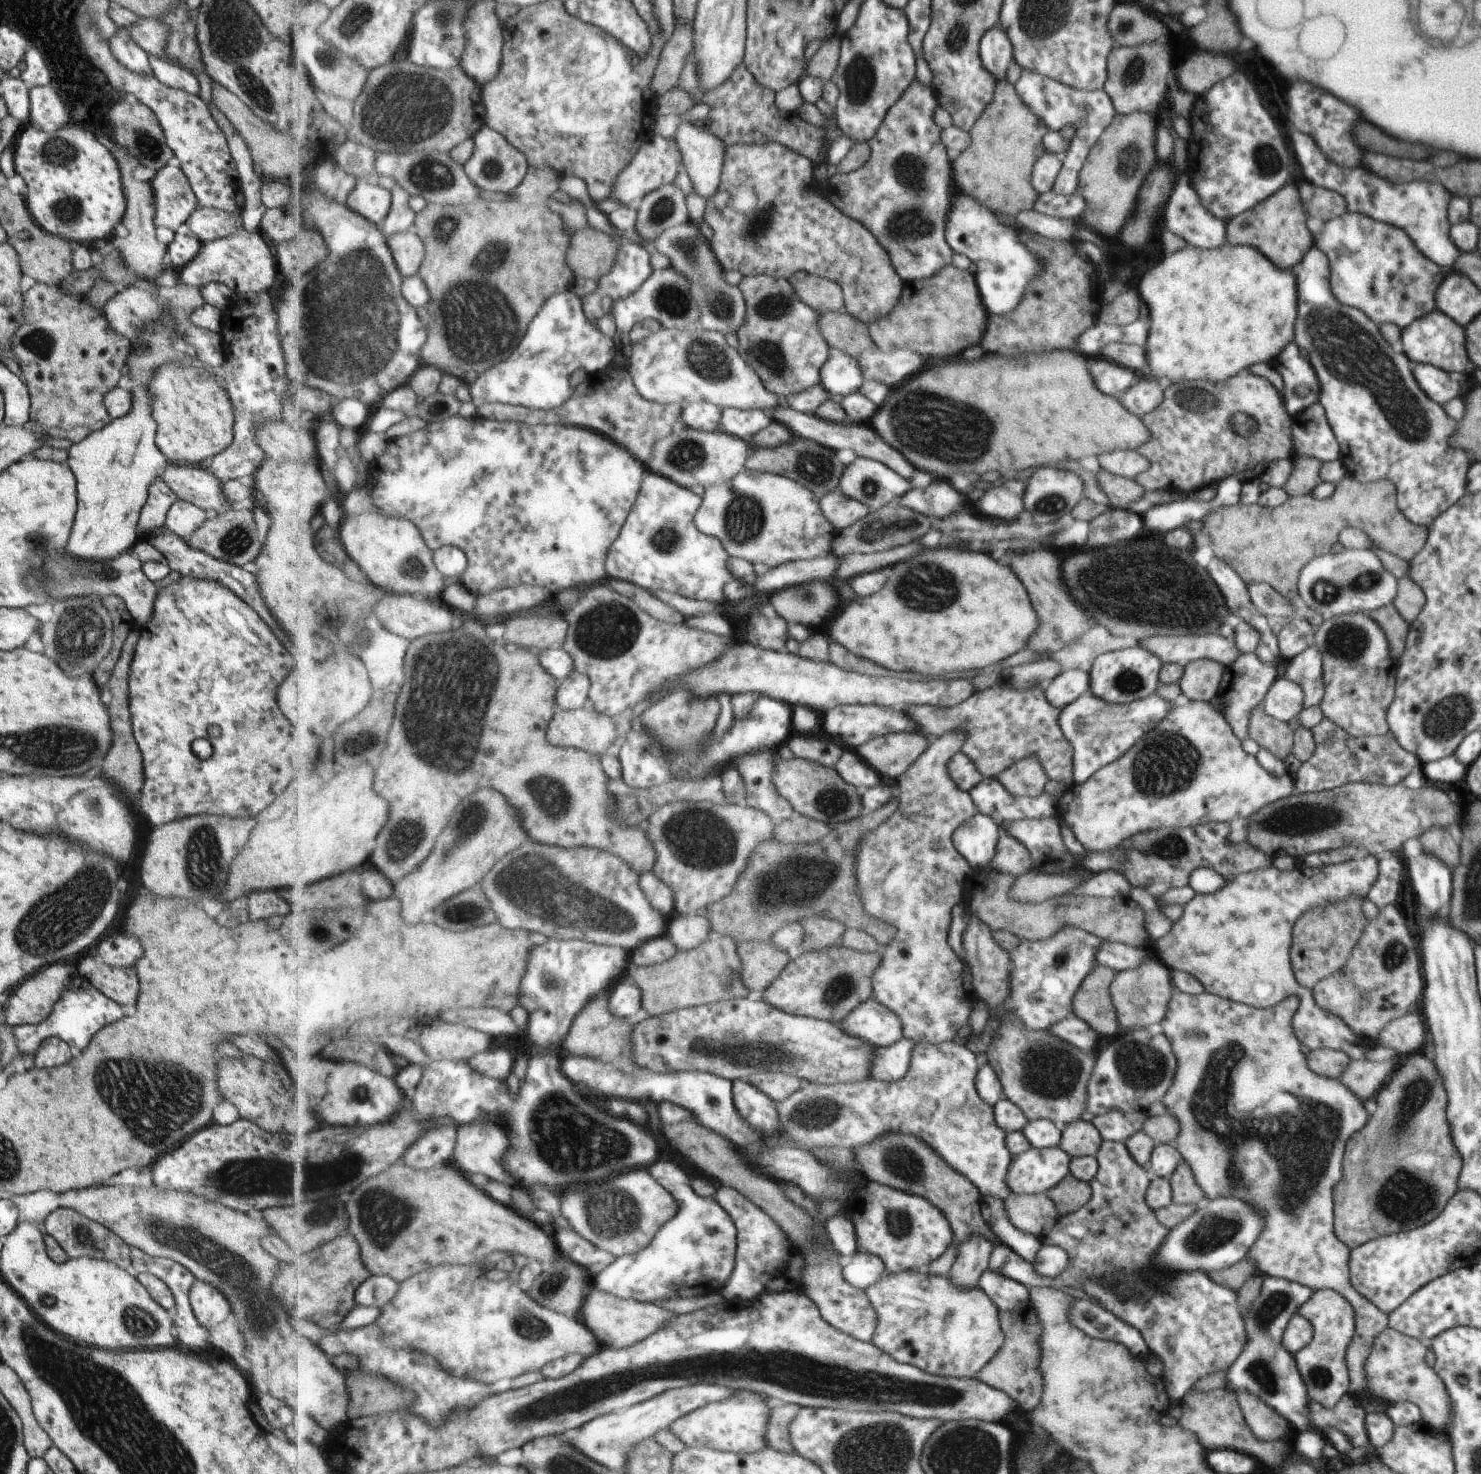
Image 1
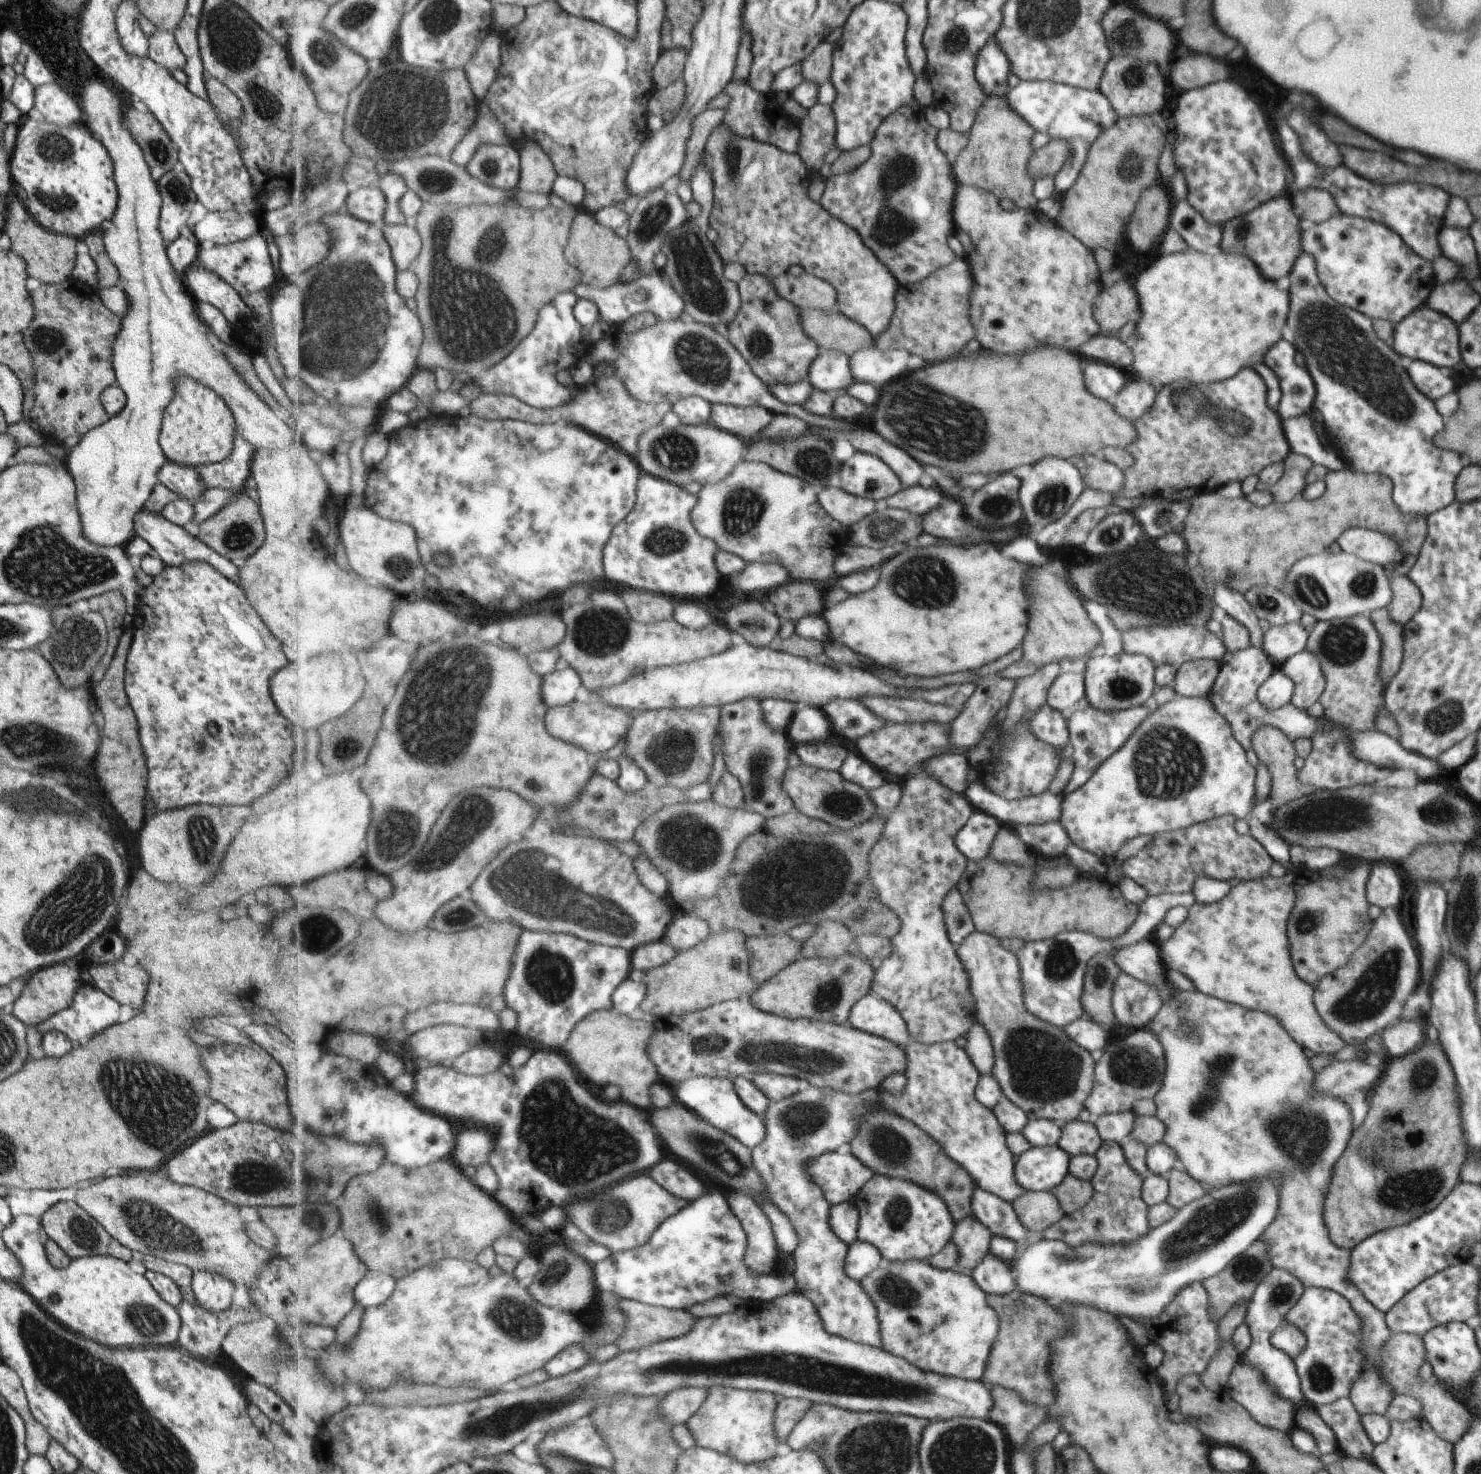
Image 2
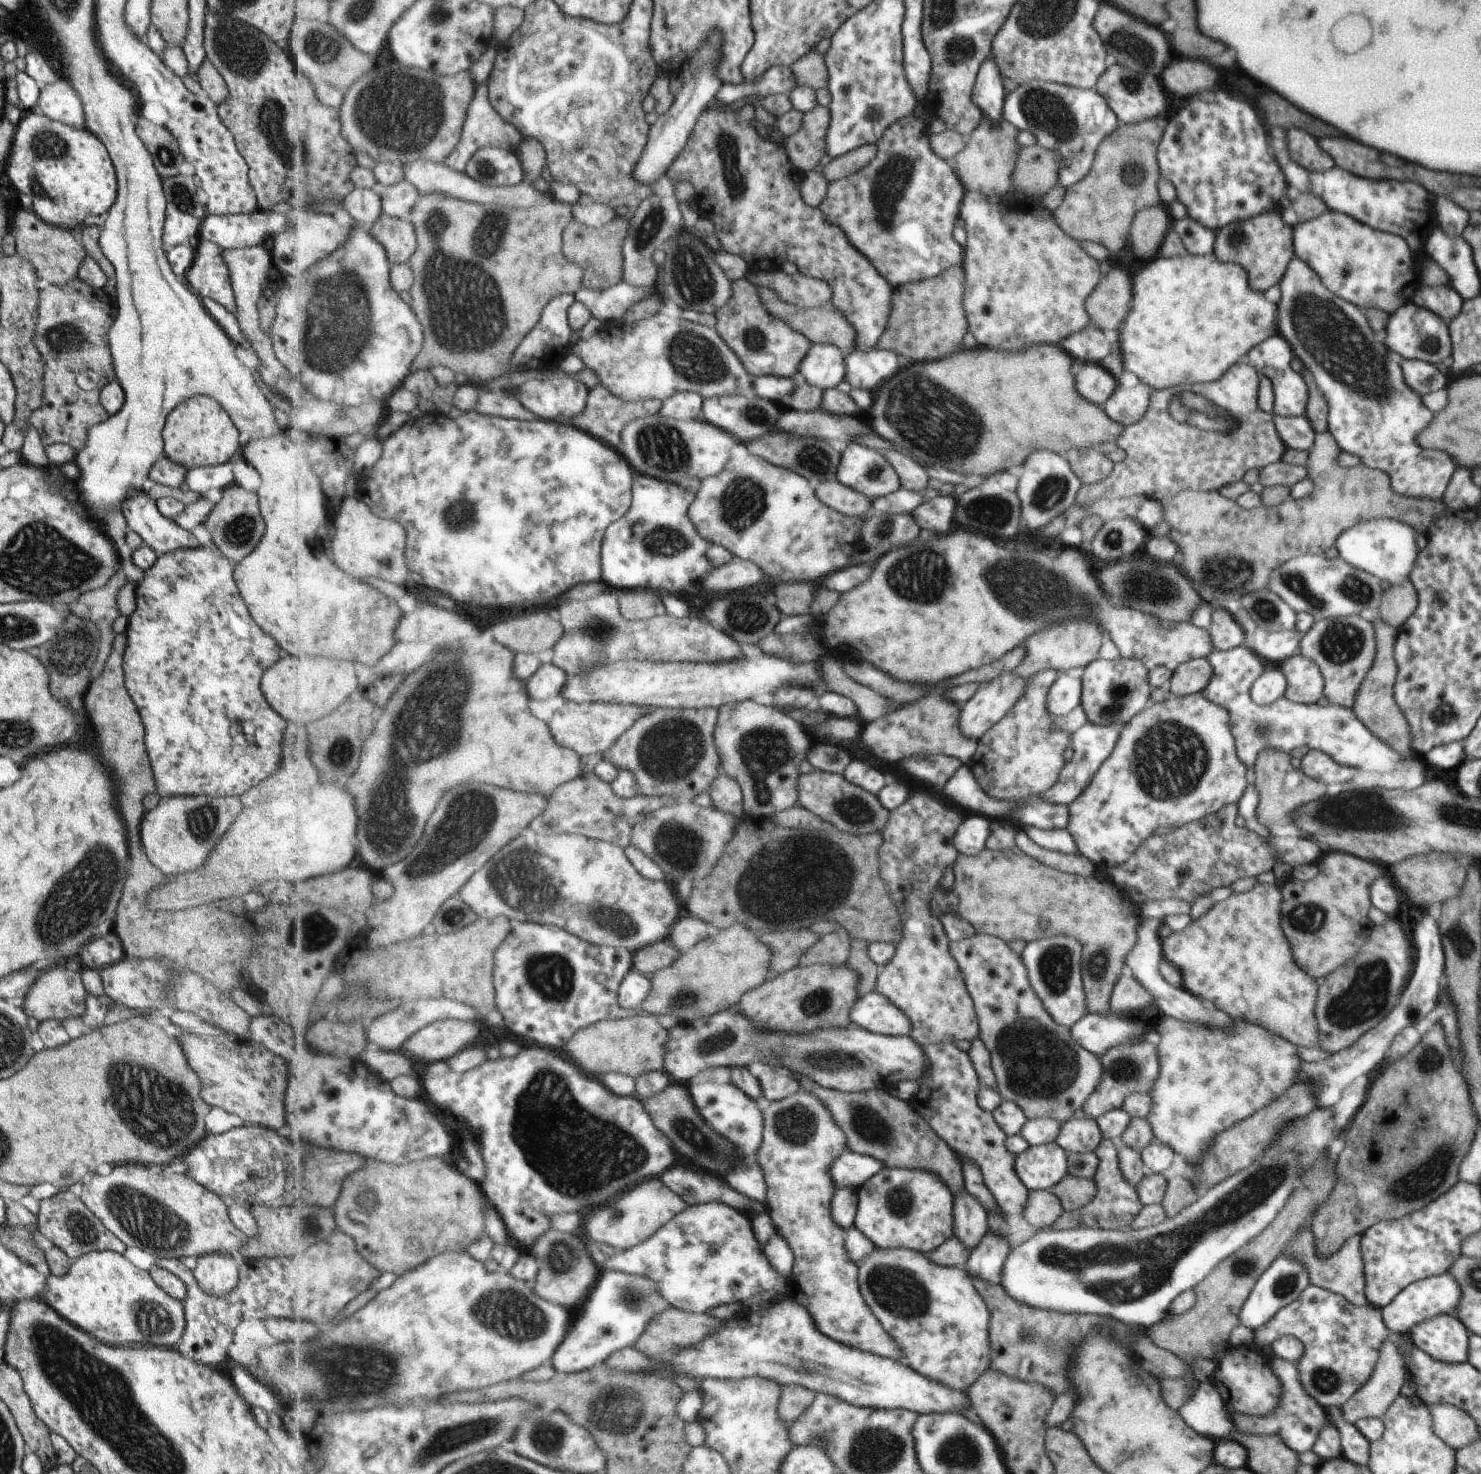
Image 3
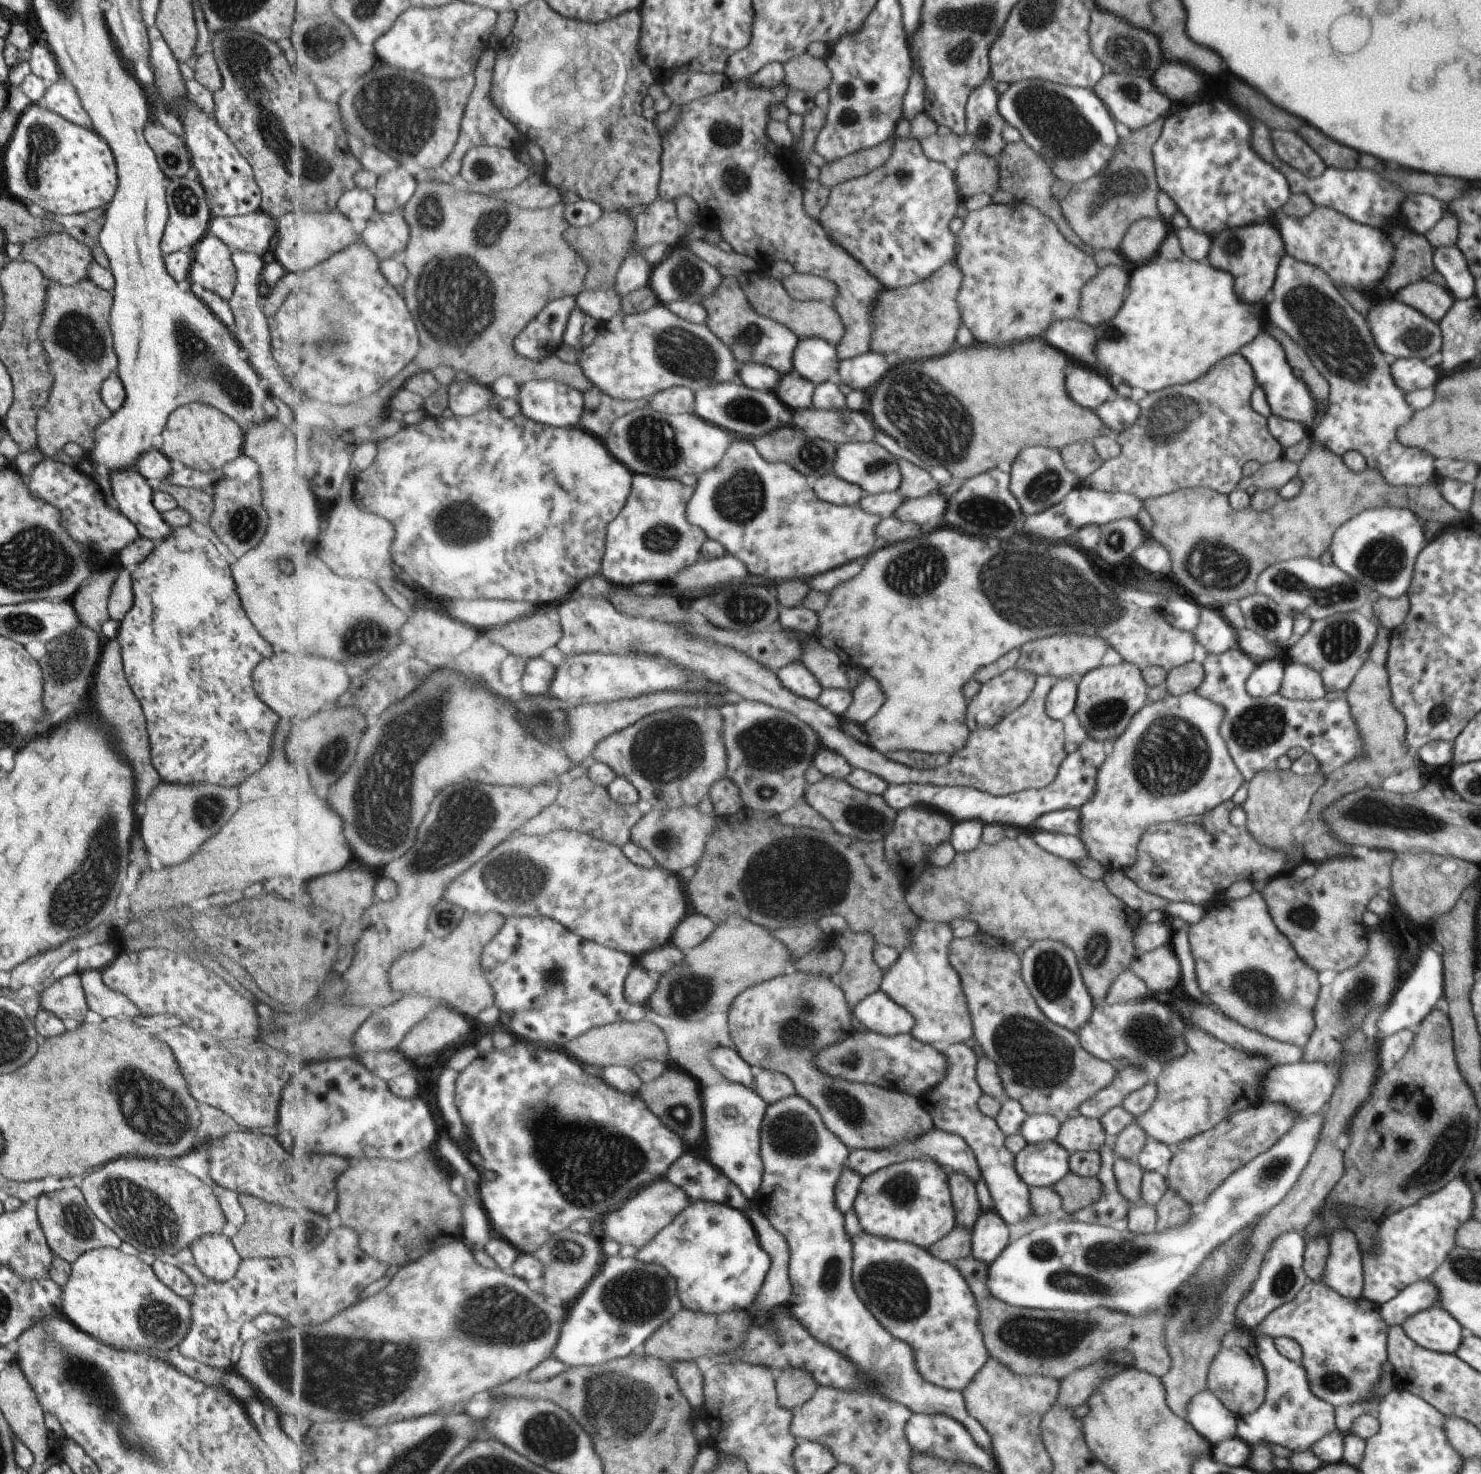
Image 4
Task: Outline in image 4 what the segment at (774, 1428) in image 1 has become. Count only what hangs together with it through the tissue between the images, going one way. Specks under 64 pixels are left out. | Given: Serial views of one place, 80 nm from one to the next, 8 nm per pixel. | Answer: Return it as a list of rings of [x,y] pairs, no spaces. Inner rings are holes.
[[[793,1367],[779,1370],[776,1387],[780,1395],[780,1403],[793,1411],[811,1400],[820,1384],[809,1371],[801,1367]]]

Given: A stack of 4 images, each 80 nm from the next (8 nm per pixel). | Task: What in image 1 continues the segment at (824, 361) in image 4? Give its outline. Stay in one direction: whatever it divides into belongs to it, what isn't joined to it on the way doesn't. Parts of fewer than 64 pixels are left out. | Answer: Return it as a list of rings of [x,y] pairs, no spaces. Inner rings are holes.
[[[832,349],[831,355],[822,364],[820,384],[828,394],[841,394],[844,397],[857,393],[867,380],[858,362],[857,356]]]

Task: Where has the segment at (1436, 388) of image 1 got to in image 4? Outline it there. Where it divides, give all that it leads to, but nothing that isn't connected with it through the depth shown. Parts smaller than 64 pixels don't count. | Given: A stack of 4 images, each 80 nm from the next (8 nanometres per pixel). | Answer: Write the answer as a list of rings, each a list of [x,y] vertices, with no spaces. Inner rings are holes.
[[[1392,358],[1389,360],[1392,379],[1401,386],[1402,393],[1421,388],[1421,386],[1433,386],[1437,380],[1437,374],[1433,368],[1425,366],[1421,359]]]

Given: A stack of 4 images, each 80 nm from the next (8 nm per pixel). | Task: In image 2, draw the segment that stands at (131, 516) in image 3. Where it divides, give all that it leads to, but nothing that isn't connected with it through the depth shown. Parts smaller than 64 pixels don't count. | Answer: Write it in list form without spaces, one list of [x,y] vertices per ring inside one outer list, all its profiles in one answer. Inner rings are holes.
[[[141,509],[141,512],[133,520],[133,533],[149,544],[149,547],[156,553],[156,557],[163,562],[163,565],[181,566],[183,562],[191,562],[191,560],[207,562],[213,570],[217,570],[221,576],[225,576],[227,580],[231,580],[231,582],[235,583],[235,586],[241,588],[239,578],[237,578],[238,568],[234,564],[213,552],[205,544],[201,544],[199,540],[195,540],[194,536],[189,536],[183,528],[177,528],[171,522],[167,522],[160,514],[151,514],[151,512],[145,512],[145,510]]]

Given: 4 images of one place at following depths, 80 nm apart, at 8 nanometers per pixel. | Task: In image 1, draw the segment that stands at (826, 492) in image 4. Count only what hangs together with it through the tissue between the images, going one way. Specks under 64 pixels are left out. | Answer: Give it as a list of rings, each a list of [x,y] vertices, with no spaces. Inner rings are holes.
[[[840,487],[821,496],[819,506],[821,506],[821,512],[825,514],[825,518],[831,524],[836,524],[839,530],[855,524],[857,520],[865,518],[871,512],[869,505],[849,498]]]

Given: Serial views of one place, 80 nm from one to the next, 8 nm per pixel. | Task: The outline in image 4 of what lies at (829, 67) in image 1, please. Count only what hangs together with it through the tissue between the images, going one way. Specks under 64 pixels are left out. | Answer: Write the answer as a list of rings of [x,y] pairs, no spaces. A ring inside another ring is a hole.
[[[805,53],[785,62],[783,70],[789,87],[807,91],[813,96],[833,84],[833,69],[829,68],[827,56],[818,59]]]

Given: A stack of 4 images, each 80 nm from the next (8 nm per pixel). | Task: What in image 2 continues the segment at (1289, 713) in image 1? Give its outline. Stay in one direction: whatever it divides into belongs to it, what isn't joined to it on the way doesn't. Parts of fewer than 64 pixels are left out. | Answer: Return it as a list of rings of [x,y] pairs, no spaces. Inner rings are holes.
[[[1273,671],[1258,690],[1258,700],[1268,710],[1277,710],[1289,704],[1291,696],[1293,696],[1293,682],[1280,671]]]

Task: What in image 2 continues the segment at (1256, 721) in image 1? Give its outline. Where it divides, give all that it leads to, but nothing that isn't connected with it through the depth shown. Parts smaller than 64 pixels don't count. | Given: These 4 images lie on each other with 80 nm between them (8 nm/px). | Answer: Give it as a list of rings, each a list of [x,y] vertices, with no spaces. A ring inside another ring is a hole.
[[[1265,726],[1257,731],[1252,736],[1252,750],[1257,755],[1259,762],[1267,768],[1269,772],[1269,778],[1271,778],[1271,789],[1269,790],[1269,804],[1271,804],[1271,815],[1275,813],[1277,808],[1284,806],[1285,804],[1292,803],[1297,798],[1301,796],[1306,796],[1307,794],[1313,794],[1317,791],[1317,788],[1313,788],[1311,784],[1307,786],[1301,786],[1297,782],[1297,769],[1298,762],[1296,755],[1294,754],[1293,744],[1287,736],[1283,736],[1281,728],[1273,728],[1273,726]]]

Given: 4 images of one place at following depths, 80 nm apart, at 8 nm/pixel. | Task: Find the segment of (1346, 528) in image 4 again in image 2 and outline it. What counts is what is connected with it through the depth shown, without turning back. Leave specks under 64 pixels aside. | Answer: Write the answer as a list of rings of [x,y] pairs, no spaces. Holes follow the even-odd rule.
[[[1349,528],[1336,540],[1337,546],[1346,556],[1373,562],[1377,566],[1400,563],[1403,546],[1388,533],[1373,532],[1372,529]]]

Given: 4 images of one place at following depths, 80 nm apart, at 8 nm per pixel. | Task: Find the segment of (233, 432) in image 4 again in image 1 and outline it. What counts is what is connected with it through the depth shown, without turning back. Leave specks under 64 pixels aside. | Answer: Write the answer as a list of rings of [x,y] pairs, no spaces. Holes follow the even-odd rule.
[[[193,360],[189,366],[177,362],[165,362],[155,372],[147,384],[149,400],[151,400],[151,418],[155,422],[154,444],[157,451],[167,463],[183,465],[204,465],[215,454],[223,452],[232,439],[234,424],[234,408],[221,383],[218,372],[207,372],[200,363]]]

